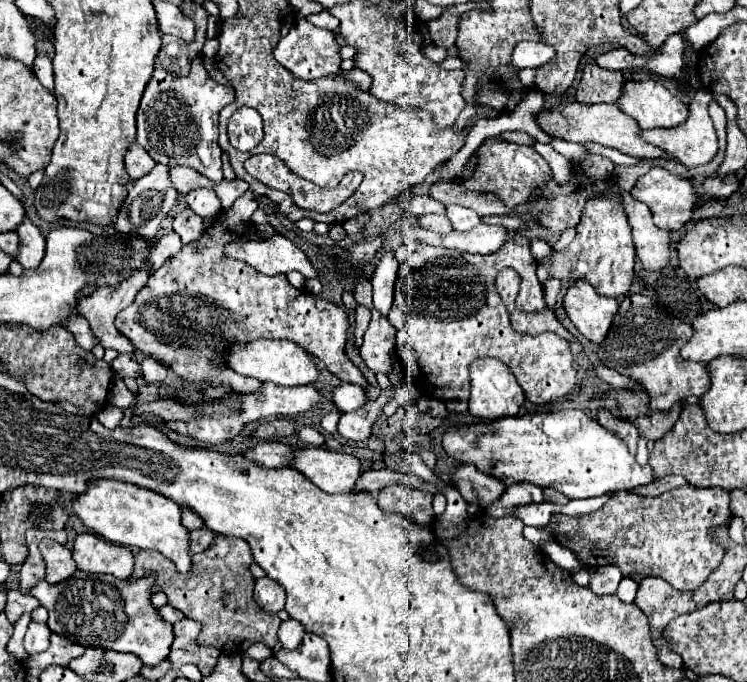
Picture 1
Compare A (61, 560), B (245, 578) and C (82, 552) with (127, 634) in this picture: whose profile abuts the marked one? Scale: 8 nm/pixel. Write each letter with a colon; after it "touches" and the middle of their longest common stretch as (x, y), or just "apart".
A: touches (61, 580)
B: touches (146, 574)
C: touches (103, 573)

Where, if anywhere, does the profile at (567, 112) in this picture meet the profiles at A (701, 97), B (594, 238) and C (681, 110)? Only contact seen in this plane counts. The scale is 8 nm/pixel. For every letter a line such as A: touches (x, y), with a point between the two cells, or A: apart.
A: touches (658, 147)
B: apart
C: touches (629, 115)

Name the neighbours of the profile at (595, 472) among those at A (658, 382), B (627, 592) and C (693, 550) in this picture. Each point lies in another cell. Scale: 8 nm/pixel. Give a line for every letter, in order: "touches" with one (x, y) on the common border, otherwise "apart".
A: apart
B: apart
C: touches (622, 490)

